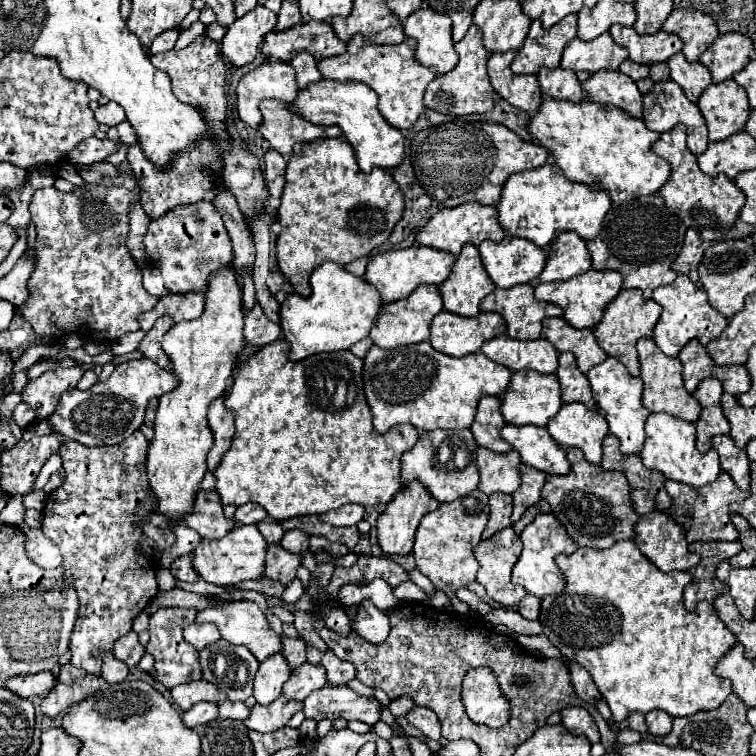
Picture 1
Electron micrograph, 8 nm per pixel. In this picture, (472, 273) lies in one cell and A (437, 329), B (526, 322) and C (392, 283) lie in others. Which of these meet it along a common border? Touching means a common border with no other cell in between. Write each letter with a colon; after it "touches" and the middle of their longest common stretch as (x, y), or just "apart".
A: touches (461, 315)
B: touches (484, 297)
C: touches (449, 273)

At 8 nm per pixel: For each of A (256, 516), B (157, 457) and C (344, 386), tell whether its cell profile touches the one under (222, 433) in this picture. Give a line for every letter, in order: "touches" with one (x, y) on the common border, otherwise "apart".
A: apart
B: touches (210, 430)
C: touches (233, 428)

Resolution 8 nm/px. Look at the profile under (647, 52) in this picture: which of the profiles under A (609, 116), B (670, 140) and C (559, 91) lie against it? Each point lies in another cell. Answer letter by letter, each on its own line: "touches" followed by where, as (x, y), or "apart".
A: apart
B: apart
C: apart

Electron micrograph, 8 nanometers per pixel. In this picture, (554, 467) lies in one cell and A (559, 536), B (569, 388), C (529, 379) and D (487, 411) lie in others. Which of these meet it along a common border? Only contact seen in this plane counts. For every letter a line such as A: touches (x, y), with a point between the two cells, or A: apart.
A: apart
B: apart
C: touches (525, 424)
D: touches (503, 437)

